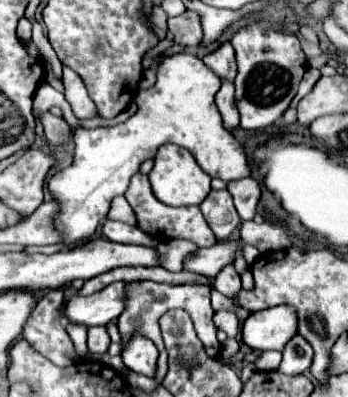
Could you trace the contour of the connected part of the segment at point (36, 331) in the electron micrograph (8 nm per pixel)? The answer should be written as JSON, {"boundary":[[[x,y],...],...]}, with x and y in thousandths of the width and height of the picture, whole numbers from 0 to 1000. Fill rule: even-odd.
{"boundary":[[[141,730],[124,751],[112,751],[83,811],[66,826],[66,851],[170,927],[227,912],[187,829],[181,761],[181,730]]]}

